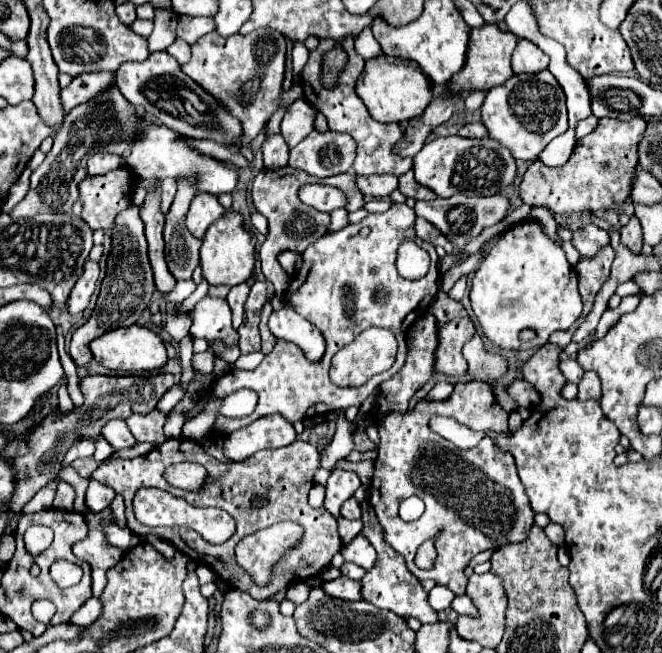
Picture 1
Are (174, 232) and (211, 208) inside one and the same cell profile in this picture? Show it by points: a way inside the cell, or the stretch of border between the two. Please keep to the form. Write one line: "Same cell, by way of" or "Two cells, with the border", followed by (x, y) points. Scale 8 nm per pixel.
Two cells, with the border (198, 192), (194, 196), (194, 199), (191, 201), (189, 210), (186, 214), (185, 223), (187, 229), (196, 238), (202, 240)

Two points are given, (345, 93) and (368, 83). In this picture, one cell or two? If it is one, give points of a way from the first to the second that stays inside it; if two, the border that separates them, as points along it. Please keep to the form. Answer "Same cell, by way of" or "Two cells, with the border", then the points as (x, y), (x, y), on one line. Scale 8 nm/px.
Two cells, with the border (366, 60), (362, 75), (358, 78), (358, 82), (355, 85), (357, 95), (363, 100), (369, 115), (373, 119), (381, 123), (398, 123), (401, 125)

